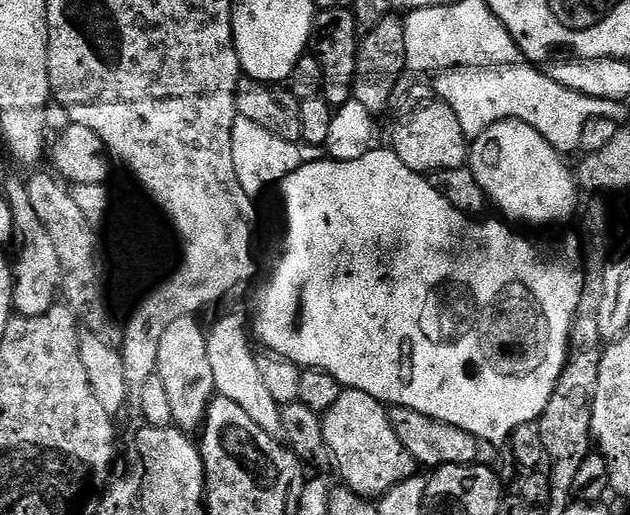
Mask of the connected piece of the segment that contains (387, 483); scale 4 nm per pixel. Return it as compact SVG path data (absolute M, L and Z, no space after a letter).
M344 388L338 402L323 413L326 446L332 452L335 467L340 467L344 479L341 481L360 496L379 498L417 471L416 461L398 440L398 434L394 434L388 413L389 409L379 400L353 388Z

